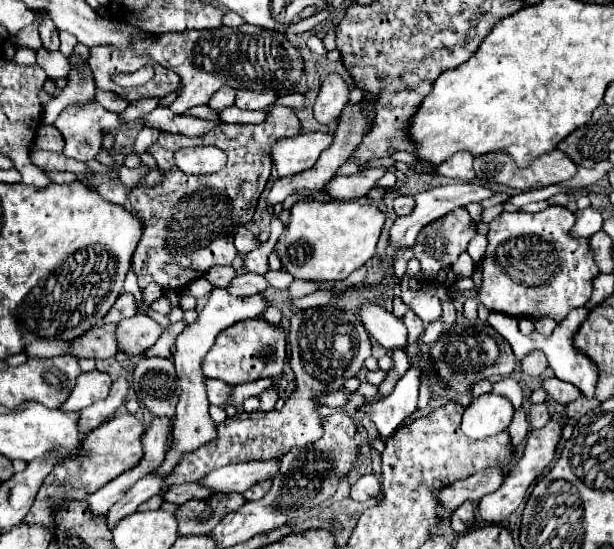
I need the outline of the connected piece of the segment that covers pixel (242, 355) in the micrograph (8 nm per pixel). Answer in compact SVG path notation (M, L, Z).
M262 318L244 320L222 330L202 362L206 378L224 378L224 382L244 384L258 378L278 378L286 362L286 338L280 326L272 326Z

